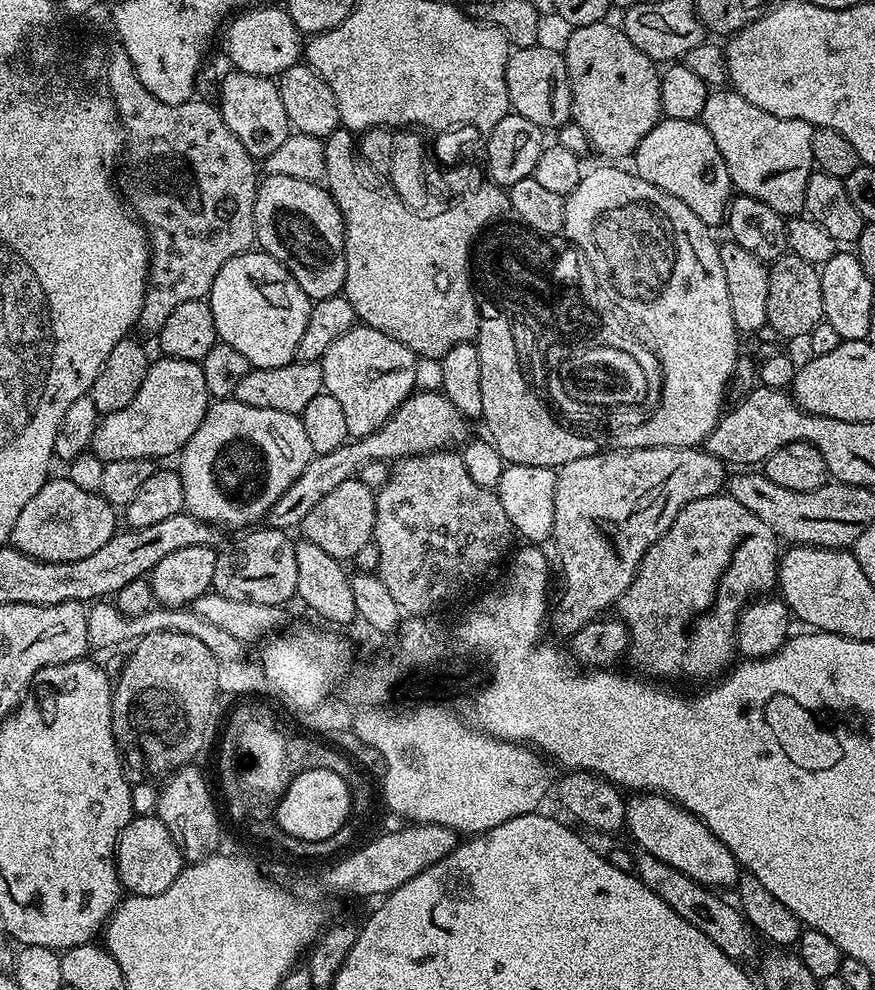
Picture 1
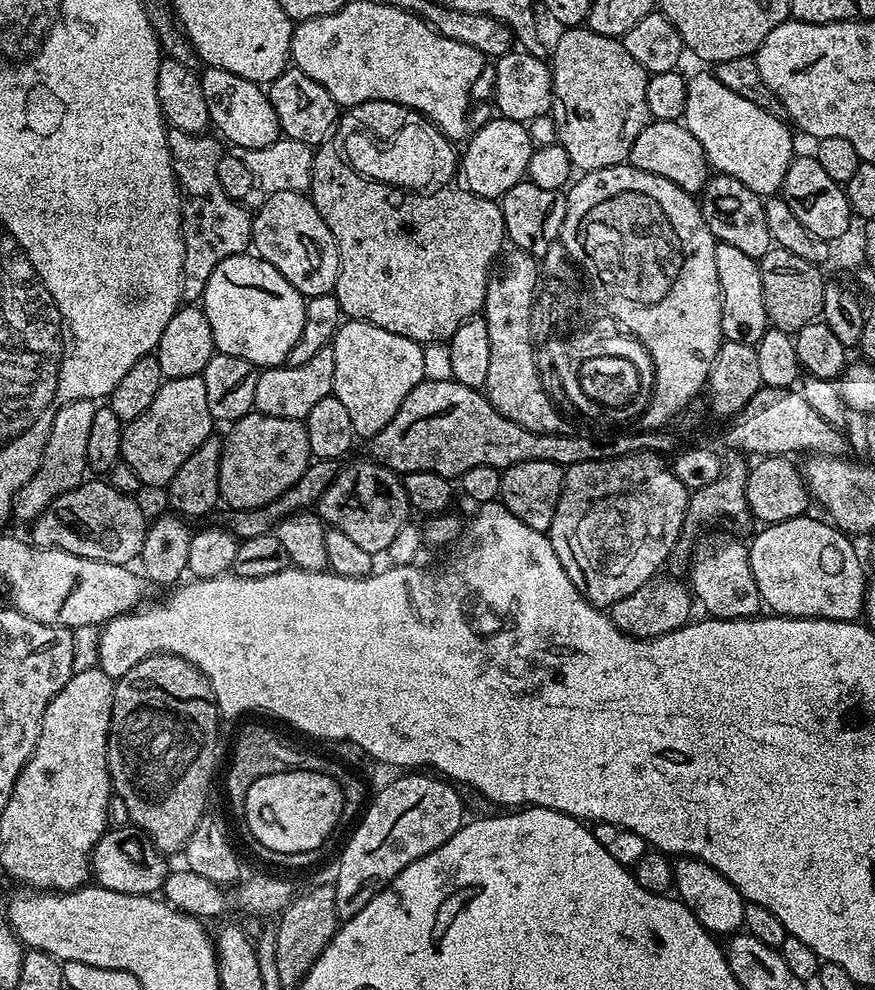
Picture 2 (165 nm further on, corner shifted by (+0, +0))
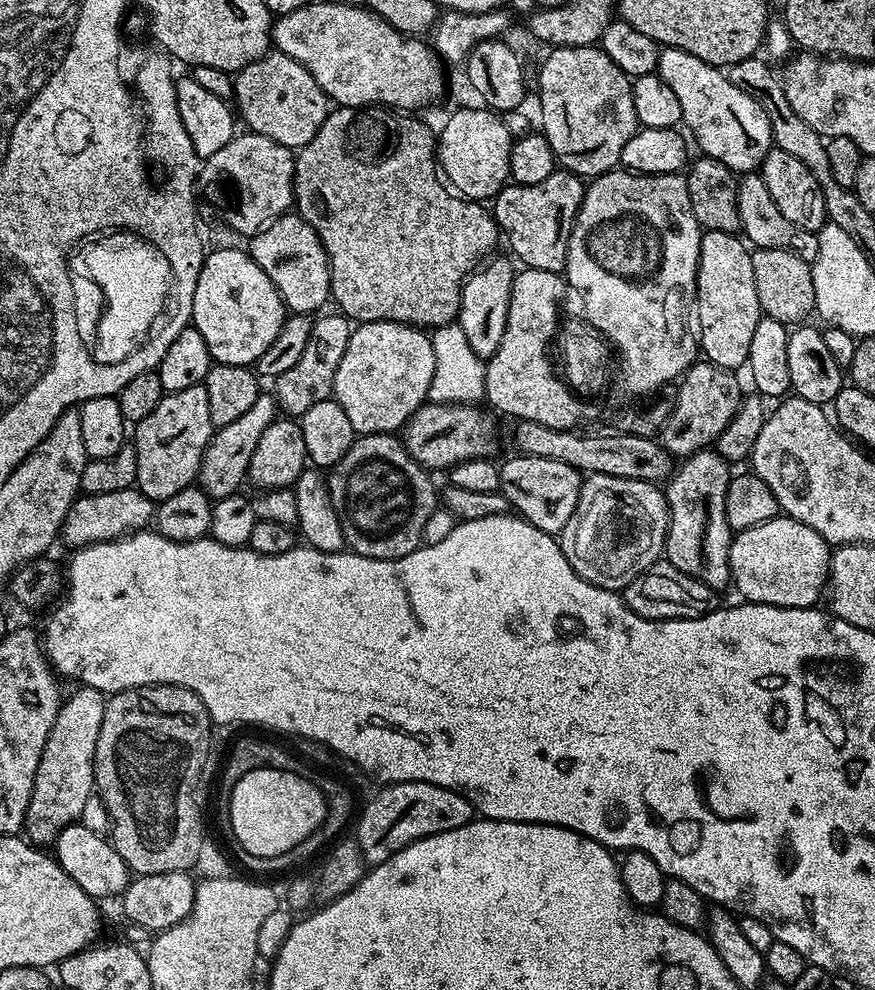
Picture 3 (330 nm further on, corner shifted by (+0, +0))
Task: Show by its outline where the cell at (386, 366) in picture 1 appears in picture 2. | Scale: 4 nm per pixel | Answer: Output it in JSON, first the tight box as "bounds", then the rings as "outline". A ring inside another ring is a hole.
{"bounds":[331,319,424,420],"outline":[[[345,319],[336,329],[331,343],[334,350],[334,382],[332,395],[350,410],[357,420],[377,420],[394,418],[398,406],[420,385],[424,379],[422,370],[423,347],[418,340],[382,330],[365,320]]]}

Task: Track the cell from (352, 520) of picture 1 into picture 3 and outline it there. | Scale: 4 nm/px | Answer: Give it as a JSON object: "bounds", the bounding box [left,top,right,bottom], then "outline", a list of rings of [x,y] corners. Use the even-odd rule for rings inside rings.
{"bounds":[327,432,438,560],"outline":[[[383,432],[369,436],[357,435],[346,455],[327,473],[330,498],[342,522],[344,543],[359,556],[379,560],[397,560],[421,547],[426,521],[438,507],[438,488],[432,485],[429,469],[423,468],[404,448],[399,435]]]}

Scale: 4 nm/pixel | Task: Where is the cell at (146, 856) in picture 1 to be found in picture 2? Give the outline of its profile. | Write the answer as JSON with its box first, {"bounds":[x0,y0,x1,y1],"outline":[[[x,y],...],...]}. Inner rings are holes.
{"bounds":[91,826,170,896],"outline":[[[135,826],[128,828],[109,827],[100,841],[92,848],[91,875],[95,883],[106,890],[135,896],[151,896],[164,887],[164,880],[170,871],[165,853],[154,846],[154,842]]]}

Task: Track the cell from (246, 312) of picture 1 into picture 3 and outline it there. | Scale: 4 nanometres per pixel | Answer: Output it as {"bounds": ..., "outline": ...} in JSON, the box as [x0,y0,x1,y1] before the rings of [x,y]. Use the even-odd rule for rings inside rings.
{"bounds":[191,248,286,366],"outline":[[[216,248],[207,253],[202,262],[202,270],[198,274],[198,286],[194,286],[194,306],[192,307],[191,327],[206,338],[206,346],[210,350],[213,361],[230,366],[252,366],[263,352],[270,347],[270,342],[278,338],[278,330],[282,330],[286,309],[284,299],[278,294],[274,282],[270,282],[266,270],[254,262],[247,251],[240,248]]]}

